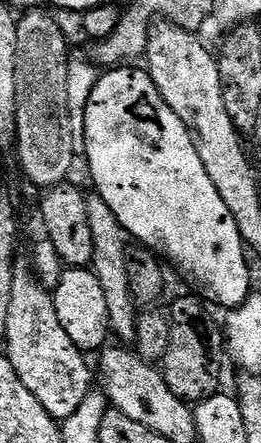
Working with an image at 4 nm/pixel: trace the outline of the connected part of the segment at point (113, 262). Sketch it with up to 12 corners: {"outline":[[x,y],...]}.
{"outline":[[87,197],[92,269],[110,328],[130,344],[140,314],[128,284],[128,235],[102,198]]}

